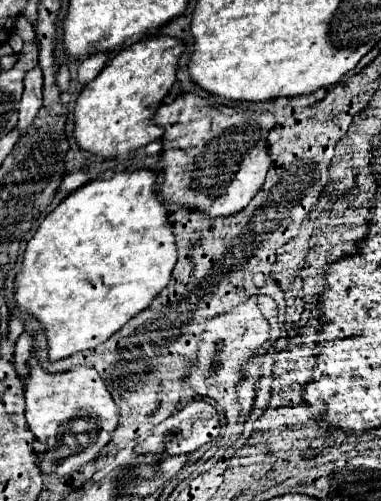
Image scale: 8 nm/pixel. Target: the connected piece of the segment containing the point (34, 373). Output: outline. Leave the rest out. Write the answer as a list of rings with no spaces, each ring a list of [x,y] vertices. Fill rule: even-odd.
[[[31,361],[31,373],[25,381],[25,403],[27,403],[25,419],[29,429],[43,445],[47,445],[43,459],[39,463],[39,469],[43,475],[53,475],[53,477],[71,475],[73,471],[81,469],[85,463],[95,459],[101,447],[109,443],[113,429],[117,427],[117,421],[119,421],[119,409],[113,403],[99,373],[91,365],[79,365],[65,373],[51,375],[51,373],[45,373],[35,361]]]

